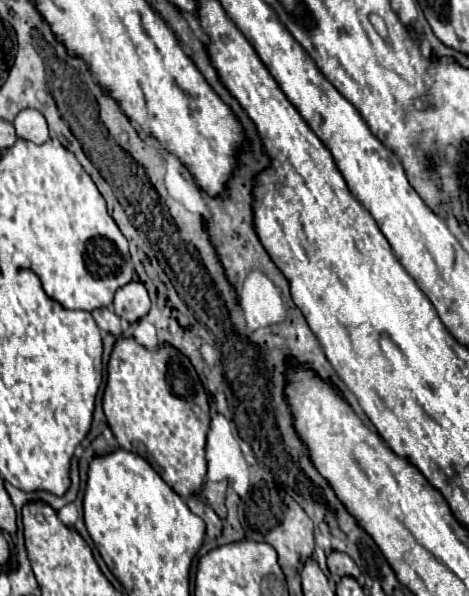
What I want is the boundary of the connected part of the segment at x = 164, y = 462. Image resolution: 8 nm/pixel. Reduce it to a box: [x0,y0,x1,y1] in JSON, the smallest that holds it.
[103,338,209,498]

